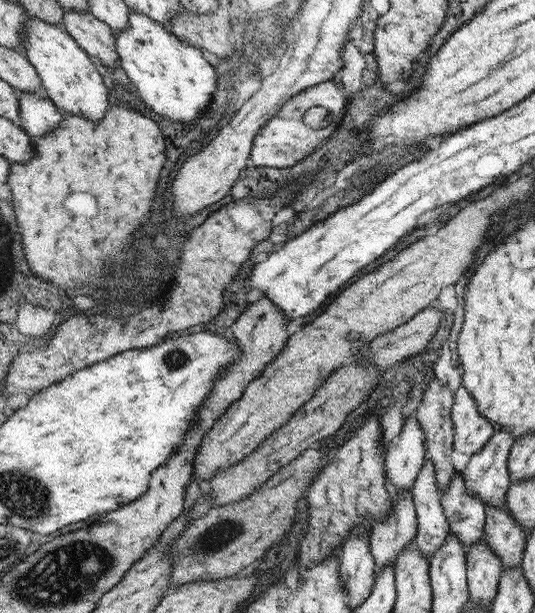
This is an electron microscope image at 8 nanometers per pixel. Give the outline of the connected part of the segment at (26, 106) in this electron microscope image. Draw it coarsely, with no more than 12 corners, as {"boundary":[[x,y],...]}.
{"boundary":[[18,92],[18,126],[30,138],[64,120],[44,92]]}

